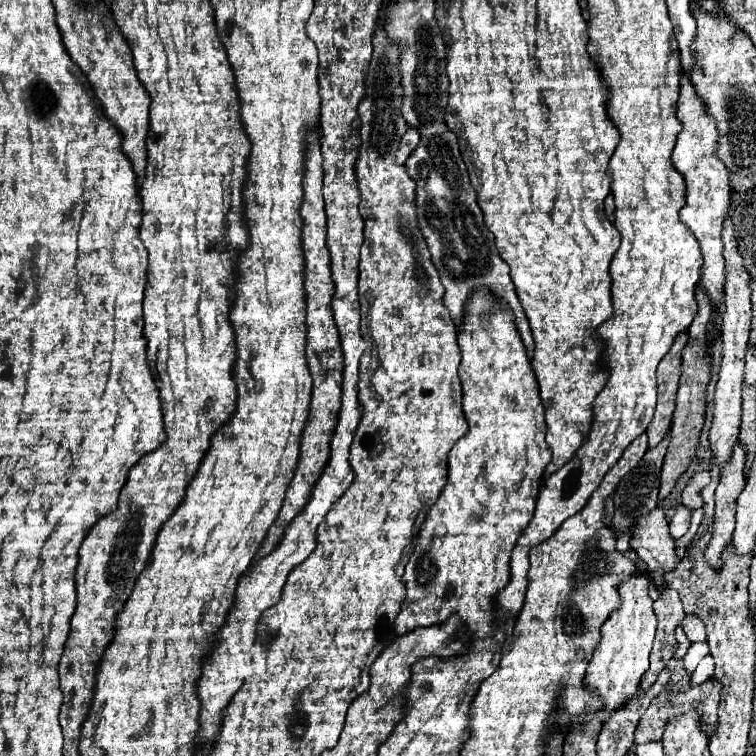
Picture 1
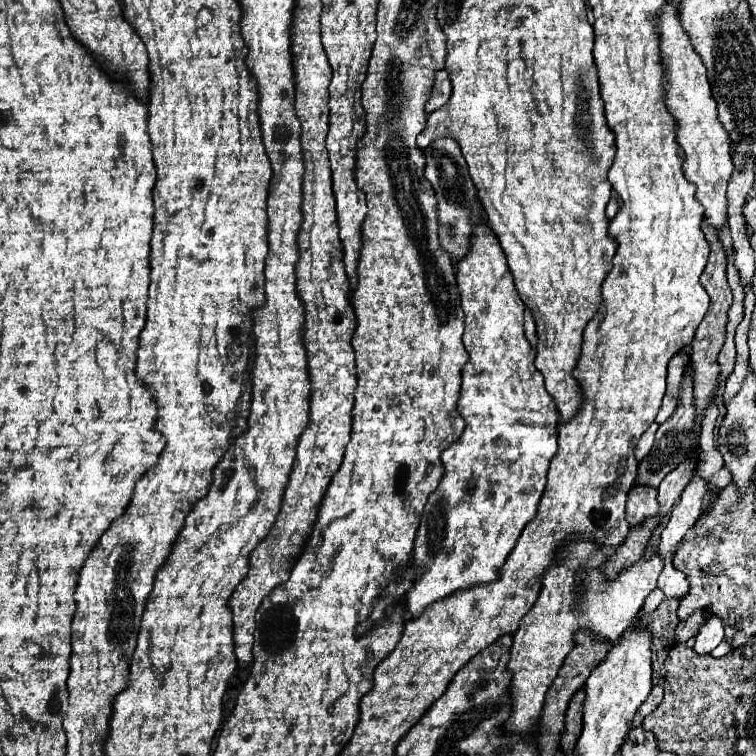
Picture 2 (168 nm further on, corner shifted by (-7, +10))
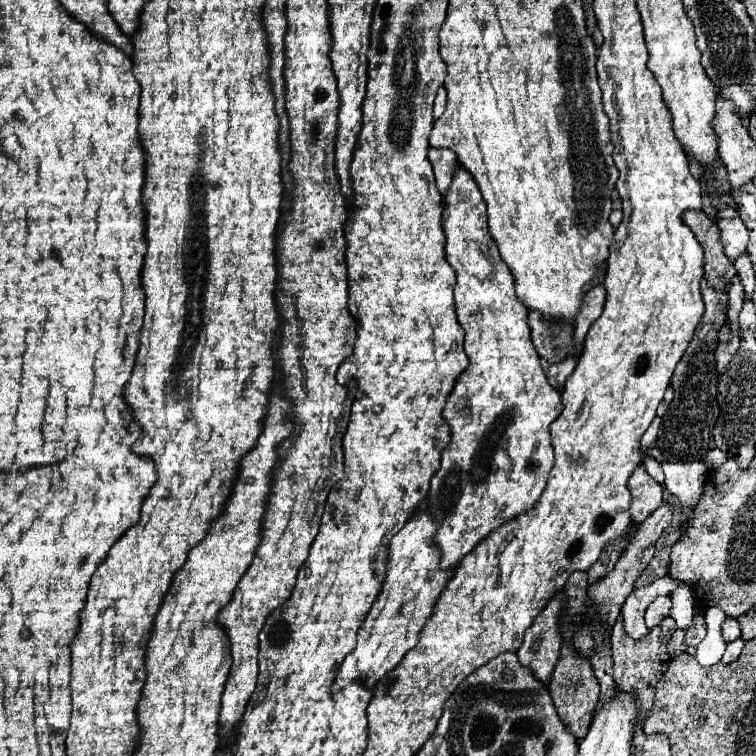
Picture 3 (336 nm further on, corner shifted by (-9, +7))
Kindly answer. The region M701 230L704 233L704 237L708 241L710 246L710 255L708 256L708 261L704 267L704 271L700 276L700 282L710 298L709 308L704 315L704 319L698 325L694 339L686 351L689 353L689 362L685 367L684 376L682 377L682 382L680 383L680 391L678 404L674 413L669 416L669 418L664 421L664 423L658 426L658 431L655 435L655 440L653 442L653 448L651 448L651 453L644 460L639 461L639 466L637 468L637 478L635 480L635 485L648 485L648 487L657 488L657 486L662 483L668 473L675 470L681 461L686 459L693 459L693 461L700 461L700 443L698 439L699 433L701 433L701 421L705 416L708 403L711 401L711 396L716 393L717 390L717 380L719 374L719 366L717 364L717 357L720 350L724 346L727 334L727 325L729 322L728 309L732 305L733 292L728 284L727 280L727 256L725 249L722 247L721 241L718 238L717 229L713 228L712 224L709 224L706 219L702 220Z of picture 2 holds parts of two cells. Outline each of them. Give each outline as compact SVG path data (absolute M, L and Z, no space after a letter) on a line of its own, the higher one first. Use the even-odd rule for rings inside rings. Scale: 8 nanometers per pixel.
M703 219L701 230L710 246L710 255L700 276L700 282L710 298L709 308L704 315L704 319L698 325L698 329L696 329L691 345L686 349L687 353L689 353L689 361L691 361L691 368L693 370L694 396L696 410L698 411L698 425L694 429L694 434L696 435L701 433L700 423L703 421L708 403L711 401L711 396L717 390L719 374L717 357L726 341L727 325L729 322L728 309L733 301L733 292L727 280L727 256L718 238L718 233L716 233L717 229L713 228L712 224L709 224L706 219Z
M689 361L685 367L682 382L680 383L676 409L664 423L658 426L653 448L651 448L649 456L639 461L635 485L648 485L648 487L657 488L657 486L662 483L662 479L664 479L668 473L672 472L672 470L675 470L678 464L681 464L681 461L686 459L700 461L700 443L698 436L694 434L694 429L698 425L698 411L696 410L694 394L693 370L691 368L691 361Z

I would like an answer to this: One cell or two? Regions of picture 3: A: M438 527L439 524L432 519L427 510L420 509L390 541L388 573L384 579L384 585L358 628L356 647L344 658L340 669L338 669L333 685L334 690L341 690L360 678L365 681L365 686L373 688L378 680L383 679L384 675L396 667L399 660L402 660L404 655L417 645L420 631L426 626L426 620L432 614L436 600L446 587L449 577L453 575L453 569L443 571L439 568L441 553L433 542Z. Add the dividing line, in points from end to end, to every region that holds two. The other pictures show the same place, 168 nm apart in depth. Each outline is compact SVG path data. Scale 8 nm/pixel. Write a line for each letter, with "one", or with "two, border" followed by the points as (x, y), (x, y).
A: one

